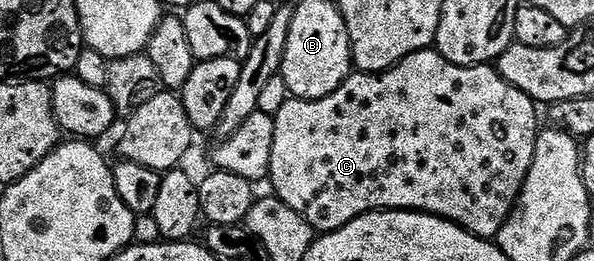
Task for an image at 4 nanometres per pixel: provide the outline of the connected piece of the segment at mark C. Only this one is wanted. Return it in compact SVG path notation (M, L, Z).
M435 49L419 51L406 57L401 63L395 63L388 71L375 73L353 73L334 93L321 99L288 98L286 105L278 109L274 116L274 149L270 153L270 173L268 179L274 190L275 198L282 200L294 213L298 213L311 225L313 232L327 233L342 229L350 221L372 211L423 211L426 215L437 215L439 219L448 219L464 227L479 239L495 240L502 225L512 216L520 191L530 173L536 148L536 110L538 104L522 89L514 89L497 73L495 66L463 67L446 61Z

